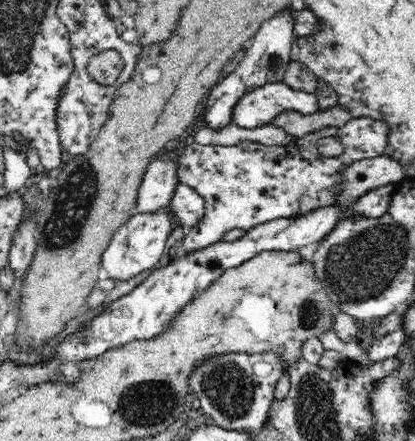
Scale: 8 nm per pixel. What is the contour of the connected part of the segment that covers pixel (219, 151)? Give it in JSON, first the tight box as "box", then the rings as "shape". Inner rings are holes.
{"box":[156,117,386,252],"shape":[[[351,117],[340,127],[325,127],[301,138],[295,137],[287,146],[264,145],[251,139],[242,139],[234,145],[213,143],[202,145],[194,141],[184,148],[178,146],[170,151],[164,149],[156,158],[172,162],[177,183],[194,189],[194,193],[203,199],[202,219],[199,219],[185,236],[186,250],[192,252],[196,248],[207,247],[216,240],[223,240],[225,233],[234,228],[248,232],[264,223],[277,222],[279,219],[290,219],[293,222],[294,218],[305,217],[317,209],[326,208],[330,204],[331,188],[334,187],[334,181],[338,179],[338,173],[342,171],[343,165],[354,159],[382,155],[384,145],[386,145],[386,124],[370,118]],[[333,137],[336,137],[344,147],[343,153],[338,157],[324,157],[324,153],[322,155],[318,149],[318,141]]]}

